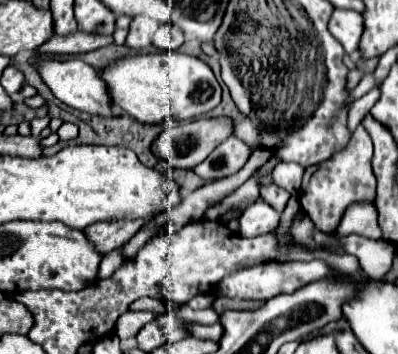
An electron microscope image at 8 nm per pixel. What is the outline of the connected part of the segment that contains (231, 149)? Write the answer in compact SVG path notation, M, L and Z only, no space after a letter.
M230 136L200 166L196 166L194 172L204 180L220 180L238 172L248 162L250 154L252 150L248 144Z

